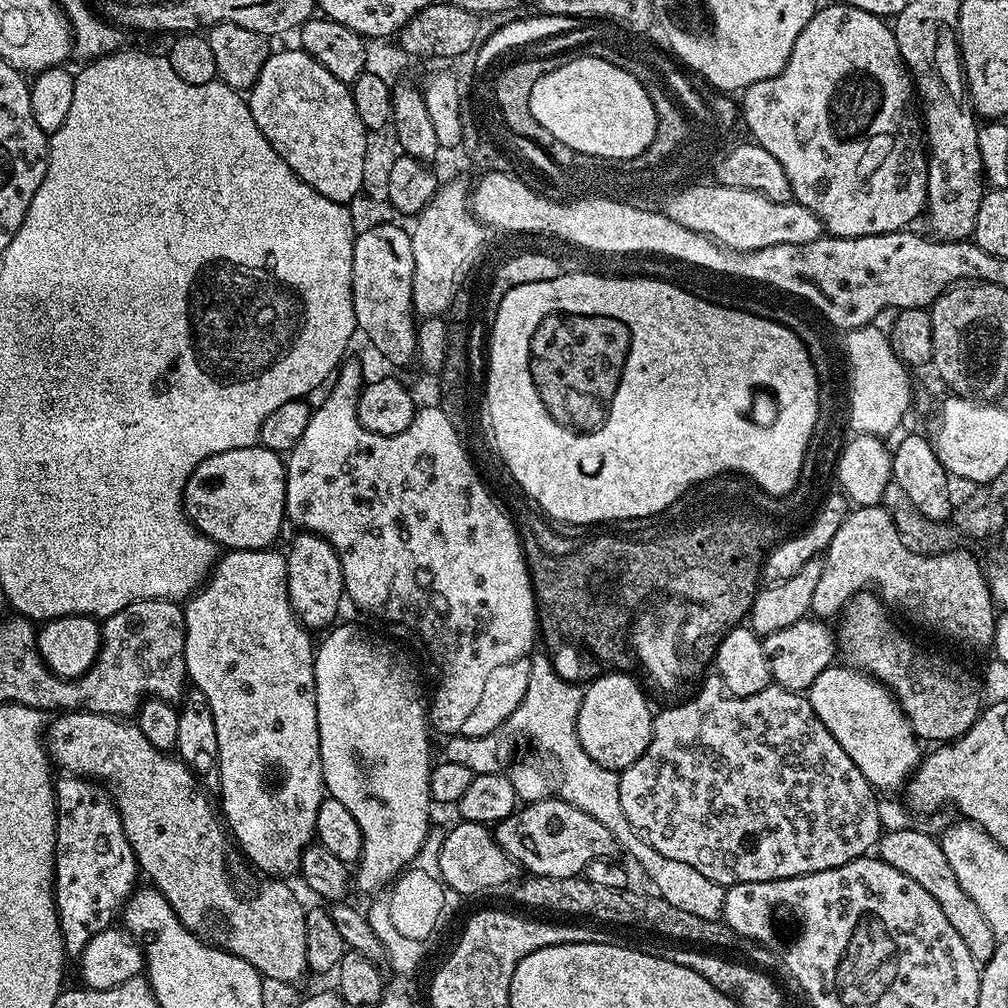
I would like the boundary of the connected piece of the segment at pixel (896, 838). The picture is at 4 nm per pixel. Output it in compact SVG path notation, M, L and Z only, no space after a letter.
M896 828L893 832L885 831L878 841L879 859L885 860L894 870L902 870L906 878L914 878L938 906L942 906L942 914L946 914L950 926L958 930L958 938L966 945L966 950L977 962L987 962L994 954L998 937L986 922L982 910L978 910L974 898L962 890L958 878L954 878L954 870L950 870L950 862L946 862L946 854L942 854L939 839L935 835L927 836L916 828Z

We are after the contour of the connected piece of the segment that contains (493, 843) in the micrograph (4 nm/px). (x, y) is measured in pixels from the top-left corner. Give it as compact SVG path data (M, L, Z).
M469 820L456 822L448 833L443 833L438 866L440 879L460 898L472 896L475 892L488 892L499 884L511 885L518 876L516 861L504 853L502 846L498 846L495 835L485 825Z

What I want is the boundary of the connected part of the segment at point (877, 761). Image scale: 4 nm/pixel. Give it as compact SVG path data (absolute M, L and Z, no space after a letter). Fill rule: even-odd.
M833 666L814 678L806 695L822 726L834 734L838 746L850 754L850 762L862 770L873 788L884 793L907 785L922 759L922 744L884 684L859 668Z

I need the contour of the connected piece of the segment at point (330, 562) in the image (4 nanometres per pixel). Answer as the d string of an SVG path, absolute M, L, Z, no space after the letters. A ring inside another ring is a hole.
M300 530L295 535L296 537L289 542L288 548L286 547L288 600L292 604L292 611L295 612L297 620L305 628L327 629L337 619L335 616L340 608L340 599L343 601L346 596L338 554L330 546L330 542L312 532Z

